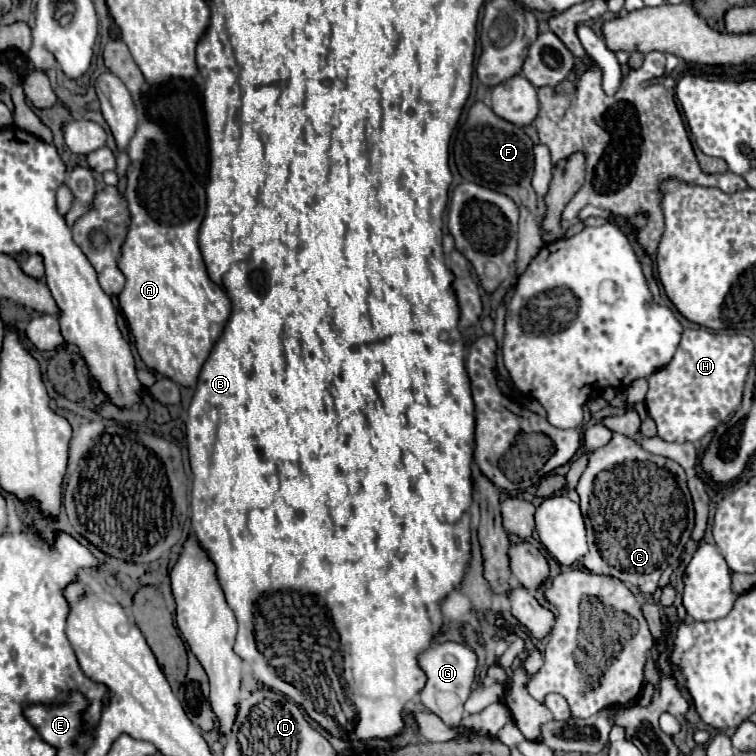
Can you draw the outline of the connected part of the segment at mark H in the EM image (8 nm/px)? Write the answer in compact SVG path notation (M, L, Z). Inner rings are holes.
M687 328L683 332L681 344L673 356L673 360L651 374L649 392L645 398L649 416L657 422L657 434L665 442L699 442L707 432L717 428L731 412L737 410L737 404L743 400L743 388L749 372L749 364L753 362L755 346L751 338L739 334L715 334L705 328Z

